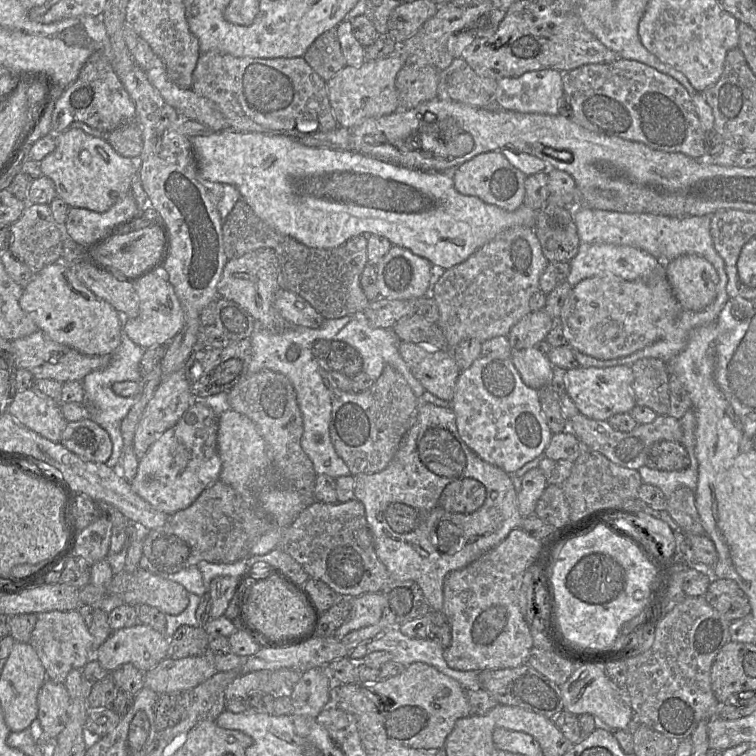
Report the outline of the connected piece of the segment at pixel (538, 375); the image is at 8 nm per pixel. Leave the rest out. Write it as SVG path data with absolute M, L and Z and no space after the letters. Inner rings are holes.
M536 347L523 350L512 349L510 359L528 387L539 390L550 384L553 365Z

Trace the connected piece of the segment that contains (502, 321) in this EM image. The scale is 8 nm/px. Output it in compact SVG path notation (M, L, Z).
M517 226L498 234L464 262L450 269L432 265L434 283L428 296L437 303L440 314L438 325L444 333L448 350L452 351L466 339L484 342L493 337L508 336L511 328L531 311L530 299L539 291L539 279L547 264L533 228Z

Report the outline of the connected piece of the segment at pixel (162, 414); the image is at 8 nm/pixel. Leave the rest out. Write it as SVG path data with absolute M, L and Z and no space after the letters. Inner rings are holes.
M185 368L163 378L154 395L147 403L141 419L136 428L133 440L133 449L136 456L141 459L164 432L174 427L186 411L196 400L187 378Z

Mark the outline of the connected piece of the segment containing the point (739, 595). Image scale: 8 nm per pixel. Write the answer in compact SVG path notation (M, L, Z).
M713 578L705 598L728 621L733 622L751 614L747 595L732 579Z

